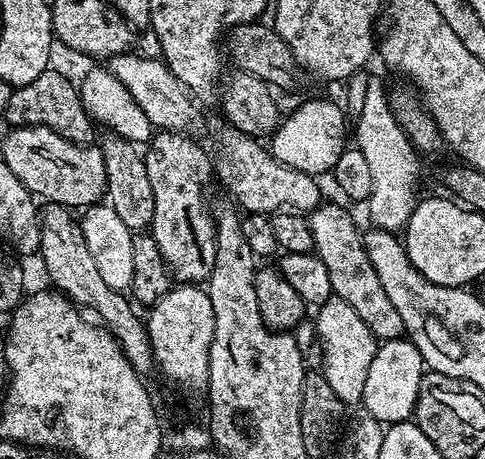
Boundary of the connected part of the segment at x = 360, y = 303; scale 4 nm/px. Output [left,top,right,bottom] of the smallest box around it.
[308,202,406,342]

